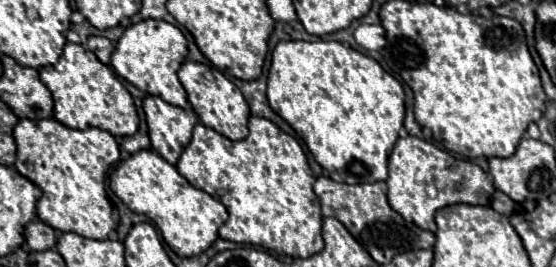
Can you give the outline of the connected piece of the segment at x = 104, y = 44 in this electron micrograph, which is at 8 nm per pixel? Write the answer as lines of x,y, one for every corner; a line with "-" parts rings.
89,37
87,39
87,47
97,55
99,61
109,65
109,59
111,59
111,53
113,53
115,47
107,37

